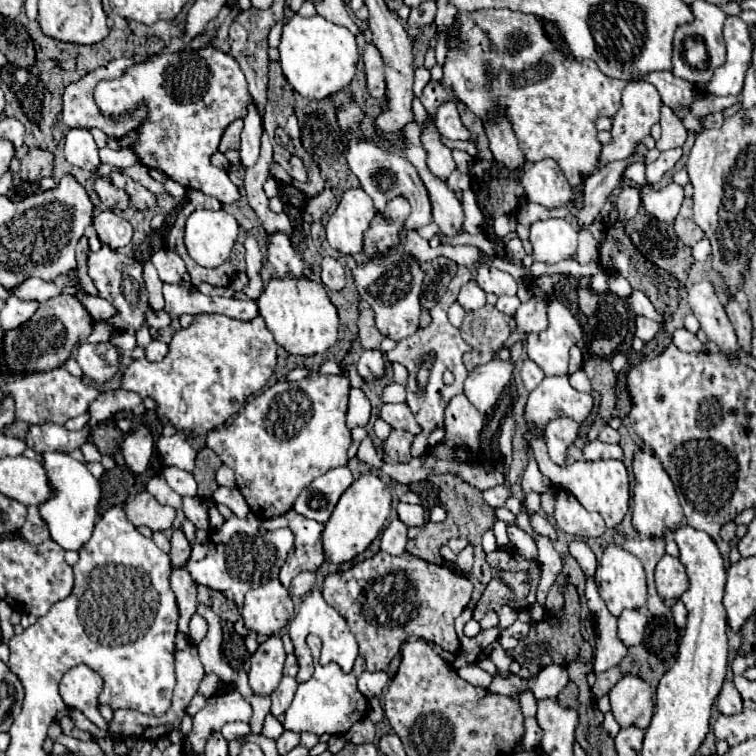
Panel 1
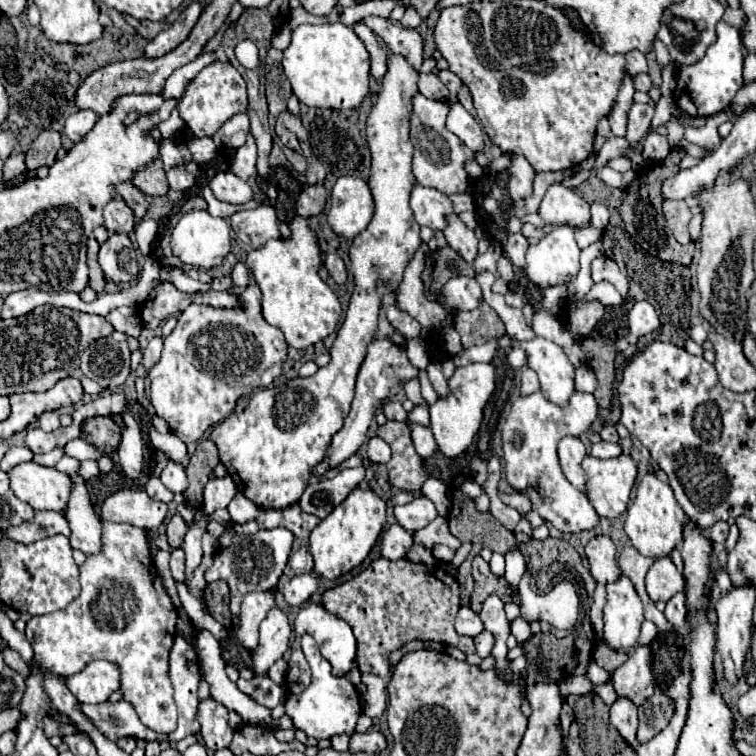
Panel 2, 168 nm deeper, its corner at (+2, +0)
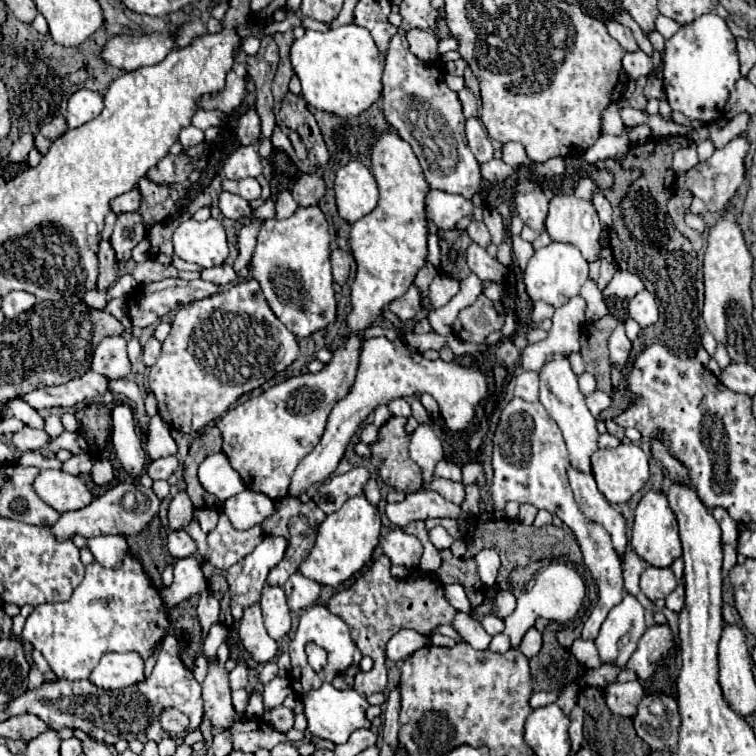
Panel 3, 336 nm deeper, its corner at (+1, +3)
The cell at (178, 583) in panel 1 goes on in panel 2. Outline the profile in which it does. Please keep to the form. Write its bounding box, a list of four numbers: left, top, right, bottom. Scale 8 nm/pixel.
[171,547,185,581]

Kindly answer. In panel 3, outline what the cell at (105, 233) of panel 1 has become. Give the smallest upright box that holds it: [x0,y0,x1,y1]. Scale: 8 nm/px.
[110,188,140,214]

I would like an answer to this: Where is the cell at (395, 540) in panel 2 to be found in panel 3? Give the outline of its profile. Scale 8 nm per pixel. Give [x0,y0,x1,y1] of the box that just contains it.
[382,528,422,566]

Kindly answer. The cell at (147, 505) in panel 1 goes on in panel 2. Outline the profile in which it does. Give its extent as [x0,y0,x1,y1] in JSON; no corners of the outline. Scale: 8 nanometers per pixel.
[97,489,167,529]

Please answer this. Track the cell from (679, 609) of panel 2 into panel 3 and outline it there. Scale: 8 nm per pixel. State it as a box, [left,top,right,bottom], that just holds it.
[666,582,684,612]

